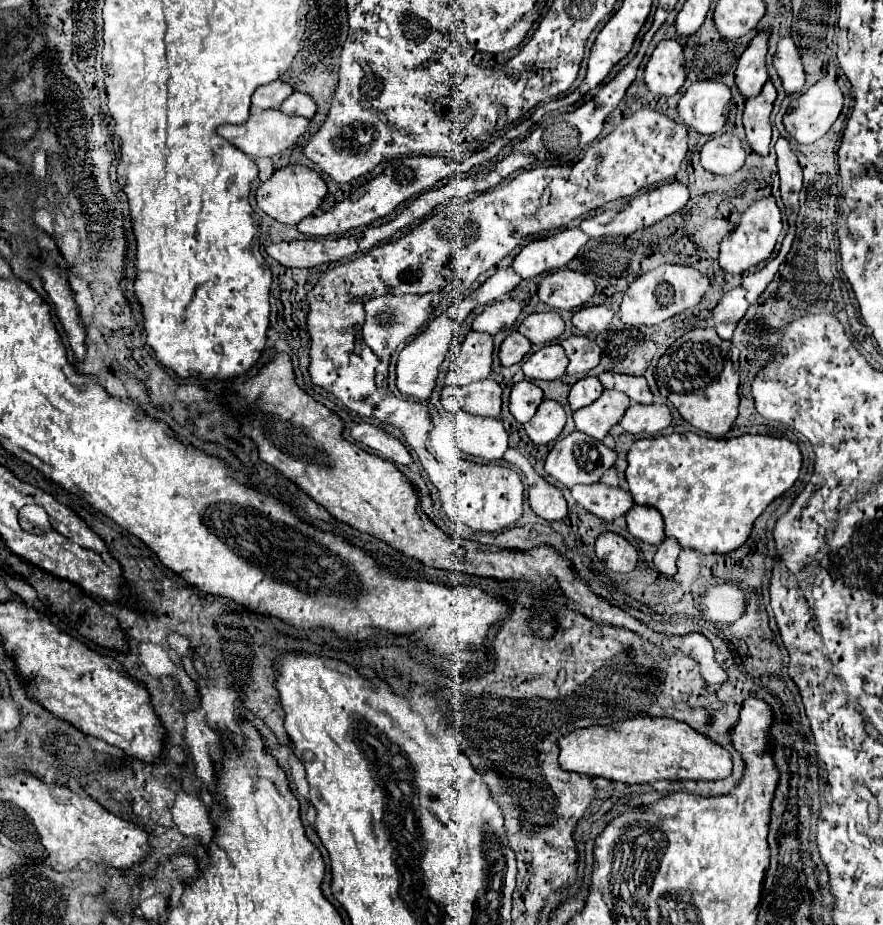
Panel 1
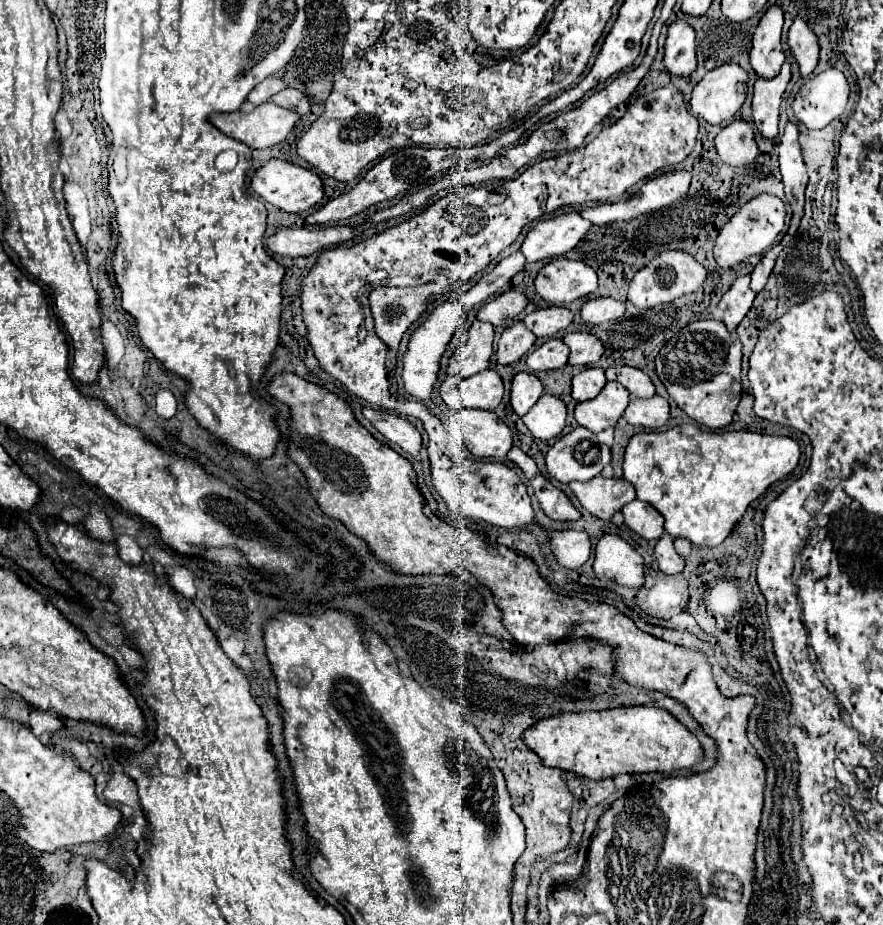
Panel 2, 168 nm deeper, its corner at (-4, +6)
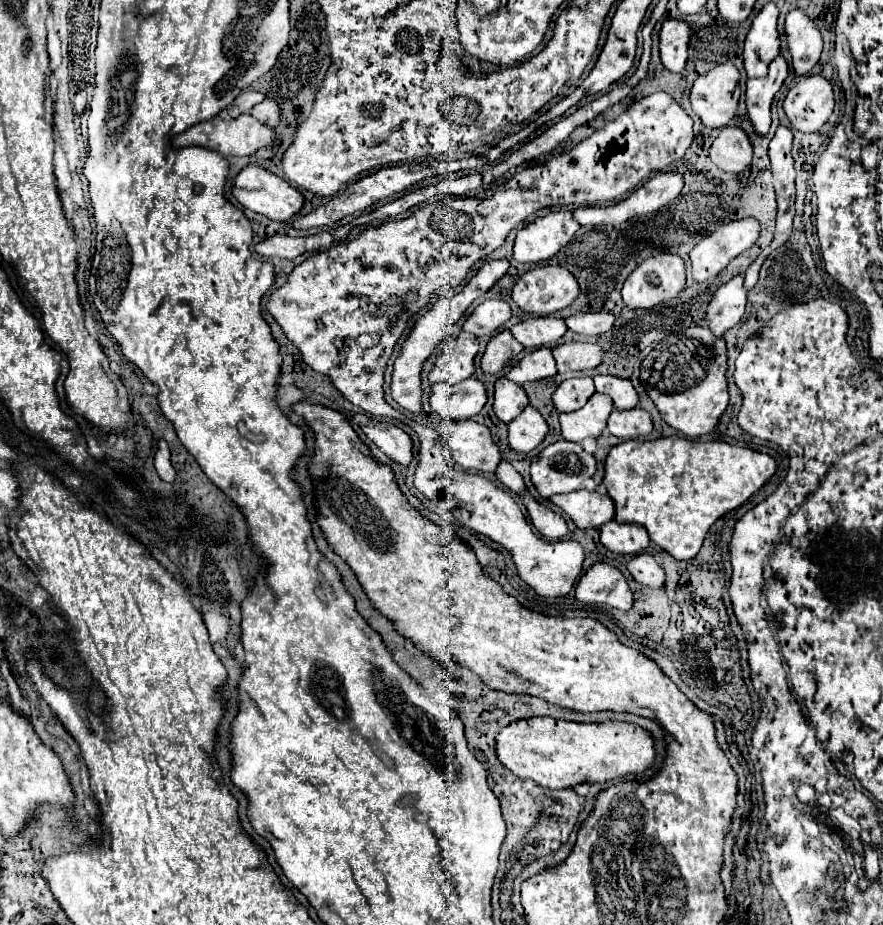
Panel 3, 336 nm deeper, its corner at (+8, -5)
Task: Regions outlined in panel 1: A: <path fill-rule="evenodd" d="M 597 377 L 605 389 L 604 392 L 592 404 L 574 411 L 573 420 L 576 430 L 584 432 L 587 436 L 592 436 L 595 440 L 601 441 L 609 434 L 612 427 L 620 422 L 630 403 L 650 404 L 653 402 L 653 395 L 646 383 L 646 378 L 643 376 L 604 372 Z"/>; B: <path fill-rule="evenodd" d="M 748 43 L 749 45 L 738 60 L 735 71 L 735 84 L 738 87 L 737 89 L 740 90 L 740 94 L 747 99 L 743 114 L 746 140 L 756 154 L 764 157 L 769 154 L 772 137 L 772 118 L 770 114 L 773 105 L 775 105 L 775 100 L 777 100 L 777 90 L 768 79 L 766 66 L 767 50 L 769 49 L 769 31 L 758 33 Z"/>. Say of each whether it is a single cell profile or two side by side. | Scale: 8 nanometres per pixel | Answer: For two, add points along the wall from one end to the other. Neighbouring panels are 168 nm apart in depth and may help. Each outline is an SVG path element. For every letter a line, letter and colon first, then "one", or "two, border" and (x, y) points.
A: two, border (605, 389), (610, 388), (622, 391), (631, 402)
B: two, border (768, 81), (761, 87), (758, 94), (746, 98)

